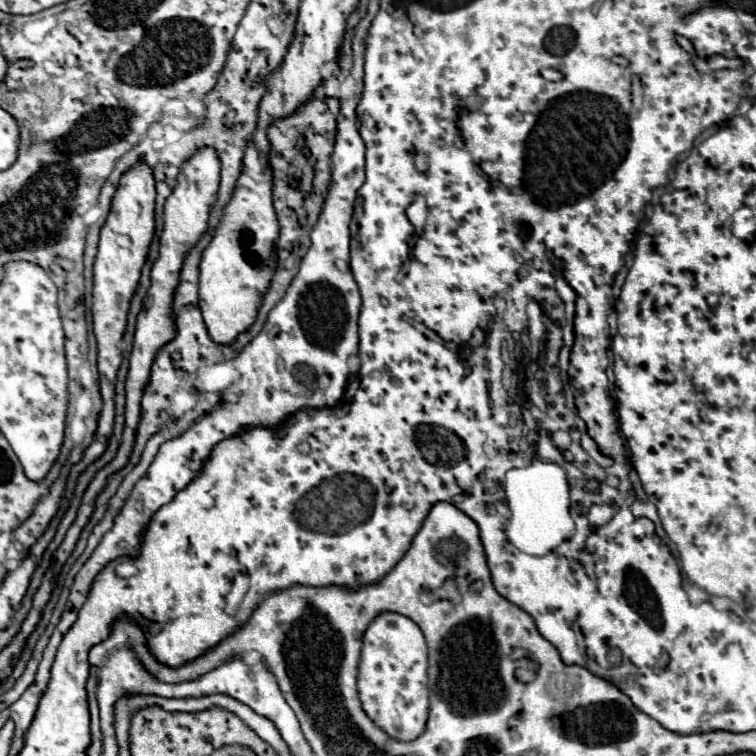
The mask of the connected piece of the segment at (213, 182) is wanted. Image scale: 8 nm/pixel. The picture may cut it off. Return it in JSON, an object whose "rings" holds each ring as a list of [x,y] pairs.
{"rings":[[[209,147],[199,149],[189,161],[183,163],[183,169],[181,169],[179,179],[177,179],[177,187],[173,189],[173,193],[165,201],[165,227],[163,227],[163,233],[161,233],[161,239],[159,239],[159,243],[161,243],[159,259],[153,263],[151,287],[149,287],[147,297],[143,301],[145,303],[143,311],[137,317],[137,331],[135,331],[135,341],[133,341],[131,367],[129,367],[129,375],[127,375],[127,383],[125,383],[127,407],[125,407],[123,441],[121,441],[121,447],[119,447],[115,459],[95,475],[89,489],[85,491],[81,507],[79,507],[79,515],[77,515],[75,523],[69,527],[61,547],[55,553],[55,571],[57,573],[61,571],[67,557],[71,555],[73,543],[77,543],[77,539],[81,535],[81,529],[89,521],[89,515],[93,515],[95,499],[105,489],[109,475],[123,469],[127,465],[129,457],[131,457],[131,451],[133,451],[133,445],[135,445],[137,415],[141,415],[141,391],[145,389],[145,383],[149,383],[149,371],[151,371],[153,359],[157,357],[157,351],[161,351],[161,347],[165,343],[169,343],[169,339],[173,337],[173,315],[169,315],[169,307],[173,303],[173,287],[177,287],[177,271],[181,271],[181,263],[185,261],[185,251],[189,251],[189,245],[197,243],[207,233],[209,211],[211,211],[213,203],[217,201],[217,191],[219,191],[219,169],[221,169],[221,163],[219,163],[215,151],[209,149]]]}

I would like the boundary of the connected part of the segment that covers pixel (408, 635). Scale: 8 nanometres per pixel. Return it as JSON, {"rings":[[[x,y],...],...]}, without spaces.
{"rings":[[[381,613],[365,631],[359,665],[359,697],[365,713],[391,737],[411,741],[423,733],[429,713],[427,645],[417,625],[399,613]]]}

